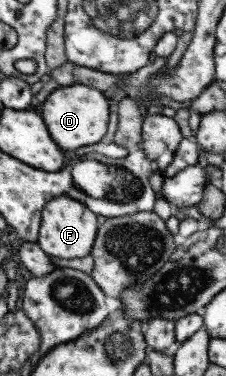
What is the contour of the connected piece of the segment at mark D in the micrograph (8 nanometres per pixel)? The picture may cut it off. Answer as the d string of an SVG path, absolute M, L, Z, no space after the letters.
M83 84L53 89L37 112L42 117L53 142L63 150L74 150L101 141L109 122L109 104L103 91Z

